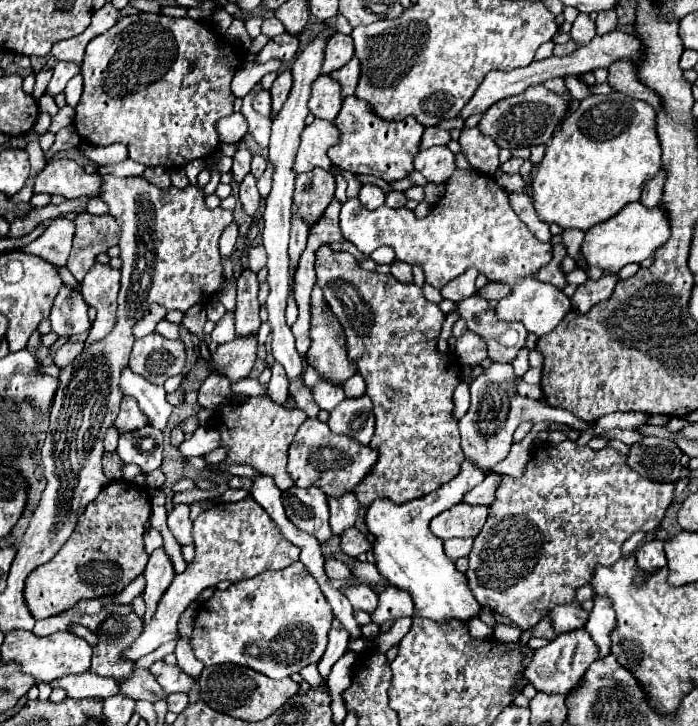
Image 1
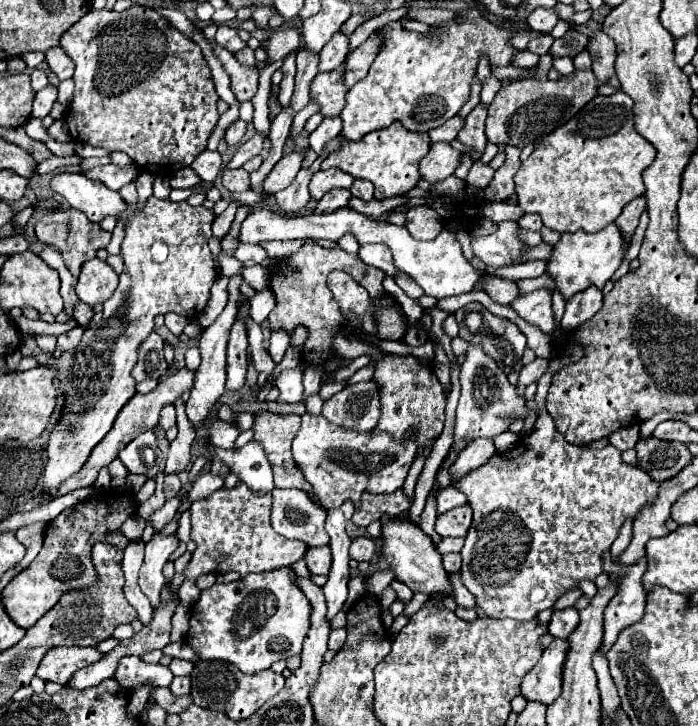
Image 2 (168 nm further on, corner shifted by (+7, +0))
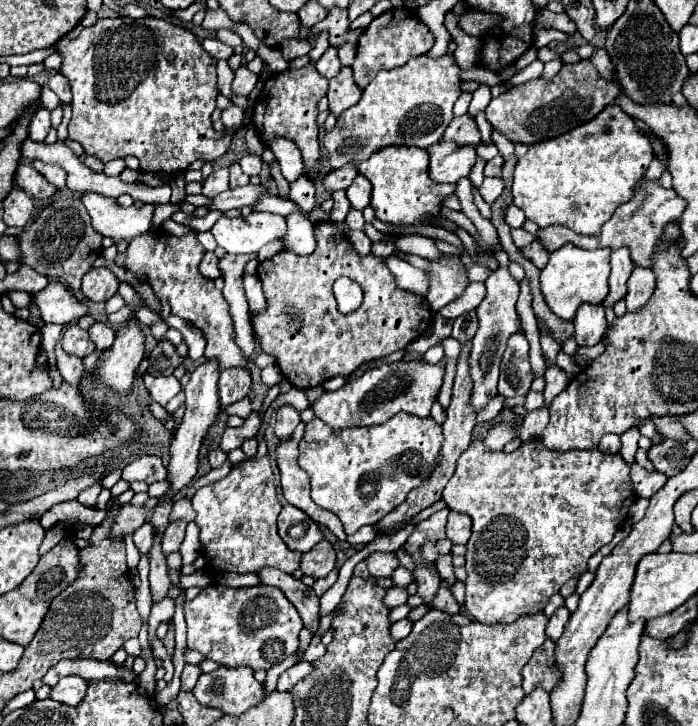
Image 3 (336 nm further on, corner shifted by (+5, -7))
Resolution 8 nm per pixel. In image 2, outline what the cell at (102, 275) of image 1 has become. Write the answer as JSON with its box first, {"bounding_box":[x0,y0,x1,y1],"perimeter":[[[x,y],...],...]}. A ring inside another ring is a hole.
{"bounding_box":[76,258,118,306],"perimeter":[[[92,258],[82,266],[78,284],[76,284],[76,294],[82,302],[96,306],[104,304],[112,296],[118,284],[118,274],[100,258]]]}

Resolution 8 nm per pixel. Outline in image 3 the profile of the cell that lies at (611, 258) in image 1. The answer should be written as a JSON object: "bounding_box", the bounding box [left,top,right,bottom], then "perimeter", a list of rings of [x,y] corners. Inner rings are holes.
{"bounding_box":[540,245,610,321],"perimeter":[[[564,245],[550,255],[548,265],[540,273],[540,291],[548,307],[564,321],[572,321],[582,303],[598,305],[608,295],[608,275],[610,275],[610,249],[586,251],[574,245]]]}

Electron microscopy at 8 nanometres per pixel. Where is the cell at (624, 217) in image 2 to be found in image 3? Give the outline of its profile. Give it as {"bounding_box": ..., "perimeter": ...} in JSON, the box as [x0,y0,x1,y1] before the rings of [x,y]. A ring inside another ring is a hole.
{"bounding_box":[602,249,634,307],"perimeter":[[[616,249],[616,251],[612,251],[610,265],[612,265],[610,291],[604,297],[604,301],[602,301],[604,307],[612,307],[616,301],[624,299],[624,295],[626,295],[626,281],[630,277],[632,269],[634,269],[632,259],[630,259],[630,251],[628,249]]]}

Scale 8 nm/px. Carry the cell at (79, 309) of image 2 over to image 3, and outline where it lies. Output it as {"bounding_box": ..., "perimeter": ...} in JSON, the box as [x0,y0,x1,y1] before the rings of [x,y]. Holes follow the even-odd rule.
{"bounding_box":[90,323,114,351],"perimeter":[[[94,323],[90,327],[90,337],[96,343],[96,349],[100,349],[100,351],[106,351],[114,343],[114,331],[110,327],[106,327],[104,323]]]}

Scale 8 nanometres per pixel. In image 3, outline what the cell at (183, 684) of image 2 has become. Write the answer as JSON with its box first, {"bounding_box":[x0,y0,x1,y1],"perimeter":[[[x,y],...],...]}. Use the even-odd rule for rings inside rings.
{"bounding_box":[182,663,202,691],"perimeter":[[[186,663],[184,671],[182,671],[182,691],[184,691],[184,689],[186,689],[186,691],[192,691],[192,687],[196,685],[196,681],[198,681],[200,675],[202,675],[202,671],[200,671],[198,665],[188,665],[188,663]]]}

